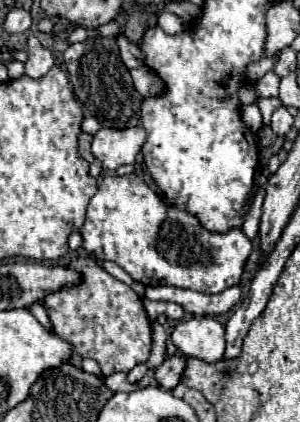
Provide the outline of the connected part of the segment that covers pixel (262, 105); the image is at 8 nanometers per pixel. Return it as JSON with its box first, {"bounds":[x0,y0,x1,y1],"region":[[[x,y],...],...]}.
{"bounds":[257,96,283,124],"region":[[[275,96],[275,98],[261,98],[261,100],[257,102],[257,106],[259,106],[261,114],[263,114],[263,122],[269,124],[269,122],[271,122],[271,114],[273,114],[279,106],[283,106],[283,104],[281,104],[279,96]]]}

